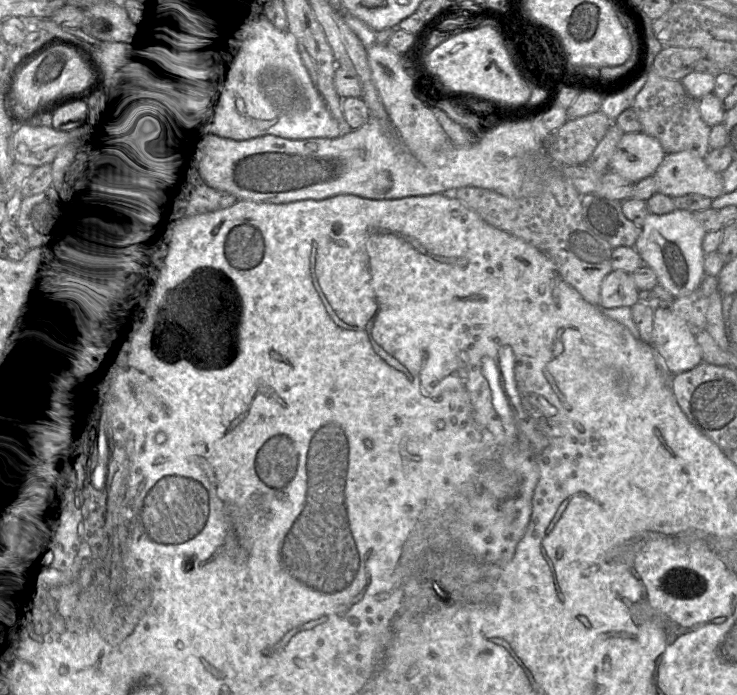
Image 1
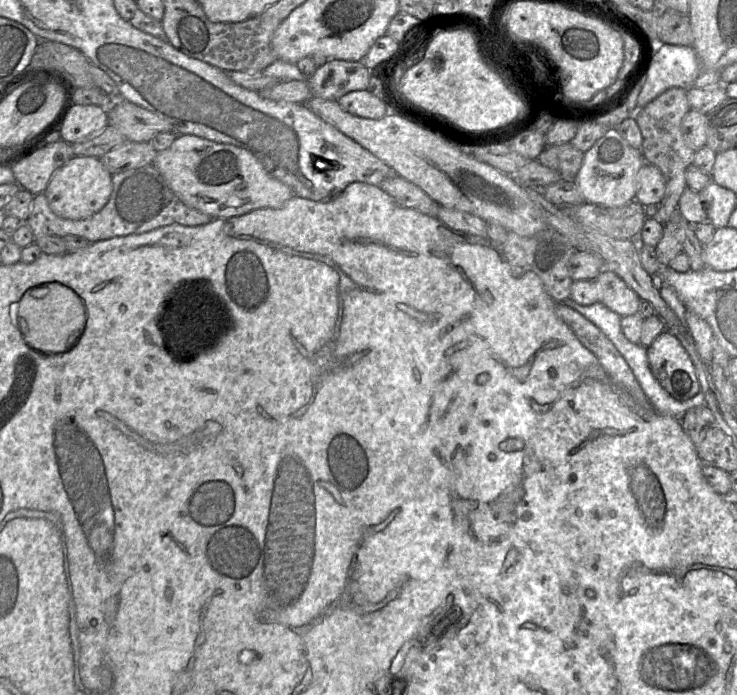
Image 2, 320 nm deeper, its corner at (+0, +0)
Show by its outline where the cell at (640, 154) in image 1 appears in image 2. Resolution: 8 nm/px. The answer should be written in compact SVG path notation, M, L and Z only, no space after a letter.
M612 127L584 153L582 165L574 180L586 202L622 207L635 200L638 173L644 163L641 150L632 147Z

